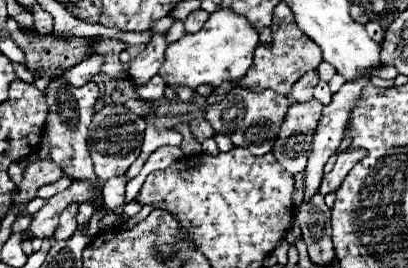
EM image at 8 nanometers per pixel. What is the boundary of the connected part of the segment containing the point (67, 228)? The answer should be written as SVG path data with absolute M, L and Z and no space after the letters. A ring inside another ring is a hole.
M70 203L62 215L60 215L60 225L56 229L54 239L64 239L64 237L72 237L72 233L76 231L76 213L78 213L78 203Z

